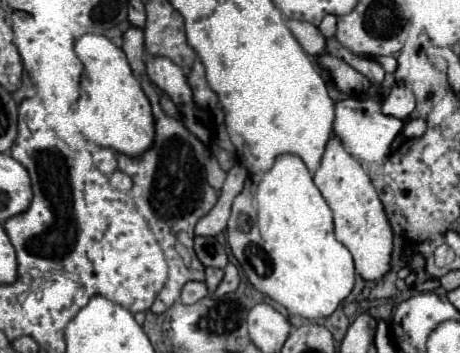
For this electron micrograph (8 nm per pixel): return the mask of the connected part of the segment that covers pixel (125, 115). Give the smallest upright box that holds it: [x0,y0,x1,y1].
[71,35,153,155]

